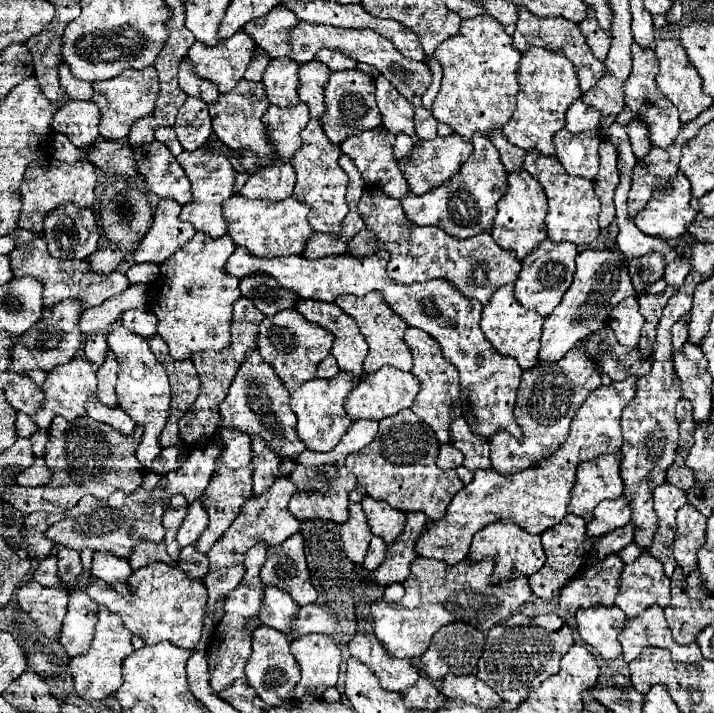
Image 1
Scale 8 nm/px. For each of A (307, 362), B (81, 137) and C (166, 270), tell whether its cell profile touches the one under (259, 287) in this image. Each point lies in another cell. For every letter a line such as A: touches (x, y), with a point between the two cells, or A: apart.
A: touches (278, 311)
B: apart
C: touches (239, 288)

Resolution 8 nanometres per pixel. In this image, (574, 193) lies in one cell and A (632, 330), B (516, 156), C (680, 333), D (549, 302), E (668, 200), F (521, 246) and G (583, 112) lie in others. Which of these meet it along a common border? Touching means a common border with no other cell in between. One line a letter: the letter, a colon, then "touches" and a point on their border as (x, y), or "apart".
A: apart
B: touches (524, 159)
C: apart
D: touches (562, 241)
E: apart
F: touches (545, 195)
G: apart

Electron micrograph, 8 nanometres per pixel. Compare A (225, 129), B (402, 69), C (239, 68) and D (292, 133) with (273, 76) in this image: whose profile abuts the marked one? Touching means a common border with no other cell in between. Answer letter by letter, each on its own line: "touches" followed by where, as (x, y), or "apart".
A: touches (265, 93)
B: touches (294, 61)
C: apart
D: touches (285, 107)

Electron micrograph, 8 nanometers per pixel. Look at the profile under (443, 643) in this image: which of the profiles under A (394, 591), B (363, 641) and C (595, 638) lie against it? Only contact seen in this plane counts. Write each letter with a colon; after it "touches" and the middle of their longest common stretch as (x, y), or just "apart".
A: apart
B: touches (413, 665)
C: apart

